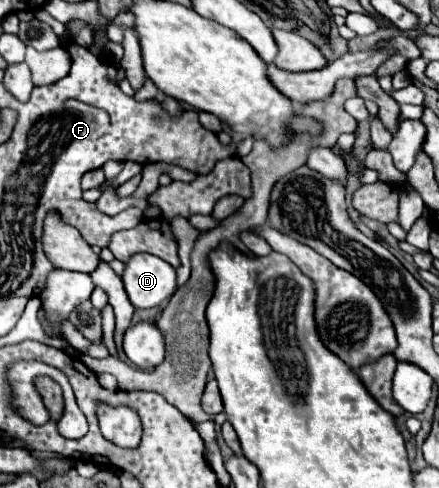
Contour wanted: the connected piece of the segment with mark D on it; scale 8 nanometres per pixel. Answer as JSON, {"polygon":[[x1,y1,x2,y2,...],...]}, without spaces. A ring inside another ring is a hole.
{"polygon":[[150,253,134,255,126,263,122,281,130,303,136,309,160,307,178,289,176,269]]}

